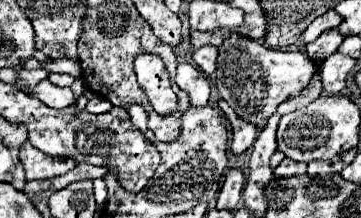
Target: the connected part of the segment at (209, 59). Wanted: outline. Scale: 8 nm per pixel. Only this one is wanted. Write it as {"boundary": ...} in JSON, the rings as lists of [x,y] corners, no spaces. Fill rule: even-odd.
{"boundary":[[[205,45],[205,47],[199,47],[193,51],[193,61],[205,75],[215,73],[215,59],[217,59],[217,47],[213,47],[213,45]]]}

